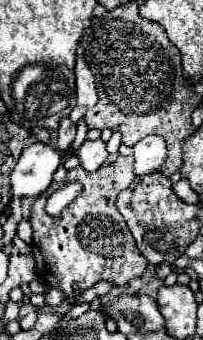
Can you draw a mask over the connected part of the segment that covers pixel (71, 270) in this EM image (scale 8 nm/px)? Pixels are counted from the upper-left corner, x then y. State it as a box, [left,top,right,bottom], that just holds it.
[30,156,148,298]

